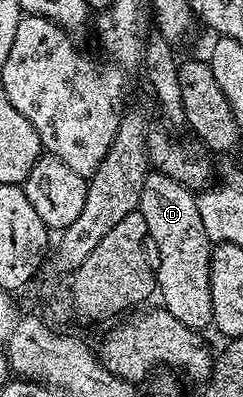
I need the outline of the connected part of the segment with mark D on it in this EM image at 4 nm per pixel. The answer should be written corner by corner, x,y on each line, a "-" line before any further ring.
157,170
151,171
140,194
137,211
144,214
144,222
148,222
148,240
158,251
156,256
156,292
162,300
161,307
172,314
184,326
195,330
210,328
214,311
212,310
212,294
210,293
210,254
212,243
208,234
205,233
204,225
200,220
200,212
197,210
198,197
191,189
185,188
180,182
176,182
170,176

